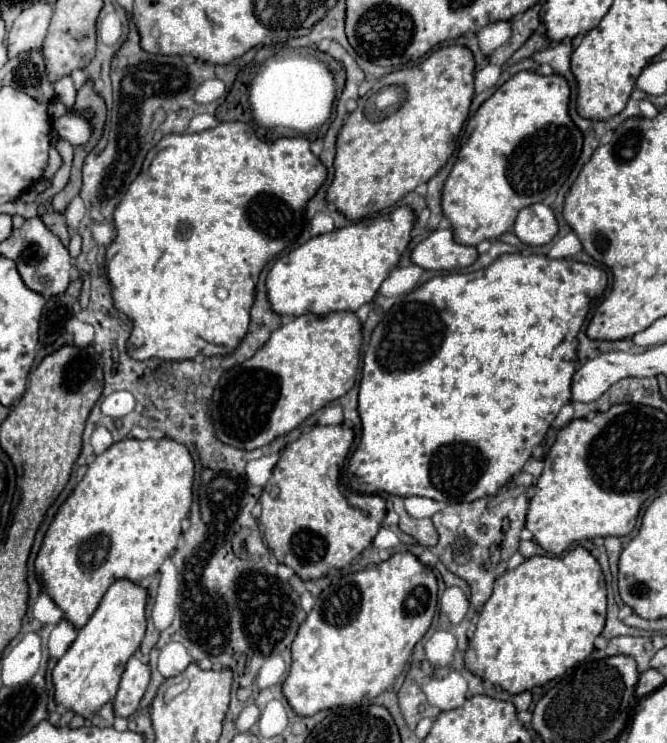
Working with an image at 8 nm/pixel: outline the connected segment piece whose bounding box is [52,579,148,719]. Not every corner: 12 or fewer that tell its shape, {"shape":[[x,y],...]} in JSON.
{"shape":[[118,579],[52,671],[90,719],[146,631],[148,591]]}

